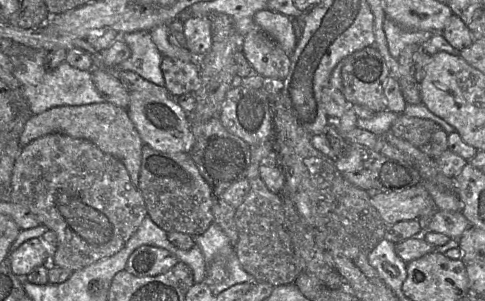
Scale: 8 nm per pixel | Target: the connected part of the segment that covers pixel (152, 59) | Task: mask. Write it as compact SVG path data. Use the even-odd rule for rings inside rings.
M135 31L119 34L130 48L130 57L116 67L137 73L144 79L158 86L164 86L165 80L161 70L163 55L153 42L149 32Z

